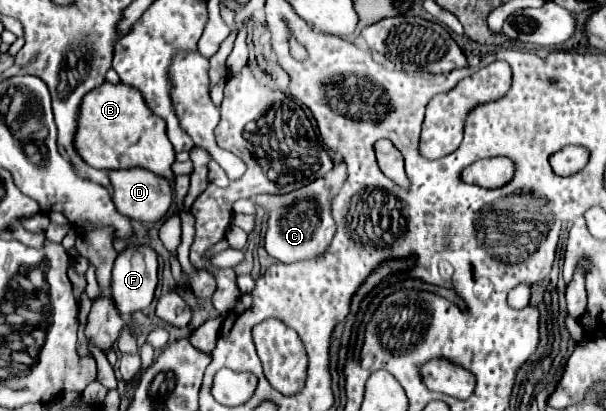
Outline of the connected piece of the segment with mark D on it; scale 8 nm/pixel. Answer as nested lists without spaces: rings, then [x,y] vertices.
[[[129,167],[129,169],[111,169],[107,171],[111,181],[111,199],[119,213],[123,213],[129,219],[145,221],[145,223],[157,223],[163,219],[173,203],[173,189],[171,183],[165,177],[159,177],[151,171],[145,171],[141,167]]]

